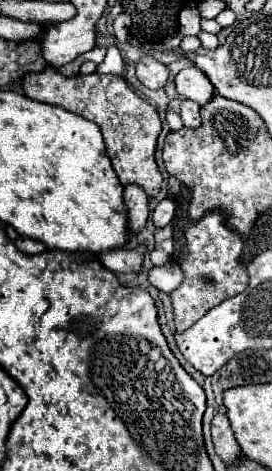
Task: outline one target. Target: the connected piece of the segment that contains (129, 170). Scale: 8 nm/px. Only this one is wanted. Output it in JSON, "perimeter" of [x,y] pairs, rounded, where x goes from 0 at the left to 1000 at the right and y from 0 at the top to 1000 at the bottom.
{"perimeter":[[[165,142],[158,151],[107,155],[77,168],[85,197],[107,210],[217,223],[276,244],[298,244],[342,261],[379,282],[393,329],[408,333],[415,359],[438,372],[452,393],[504,389],[518,393],[548,418],[570,418],[592,401],[592,363],[570,346],[570,312],[592,282],[592,253],[563,223],[518,210],[489,189],[467,185],[423,159],[268,159],[239,163],[195,142]]]}

